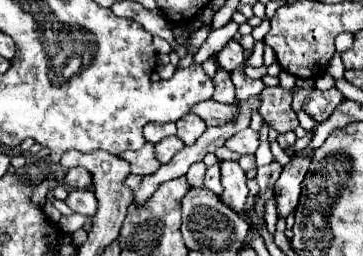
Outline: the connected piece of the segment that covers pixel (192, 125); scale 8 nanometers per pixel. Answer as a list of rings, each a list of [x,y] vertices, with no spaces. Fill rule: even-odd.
[[[188,112],[186,116],[182,116],[176,122],[176,126],[178,126],[178,138],[182,138],[186,144],[194,144],[206,128],[204,120],[200,116],[196,116],[194,112]]]

